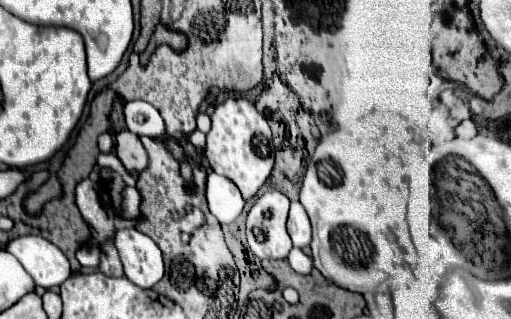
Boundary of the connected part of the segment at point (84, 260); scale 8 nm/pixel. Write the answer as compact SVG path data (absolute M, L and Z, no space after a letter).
M97 245L95 247L83 247L77 251L77 261L85 269L97 269L99 267L99 255L101 255L101 249Z

